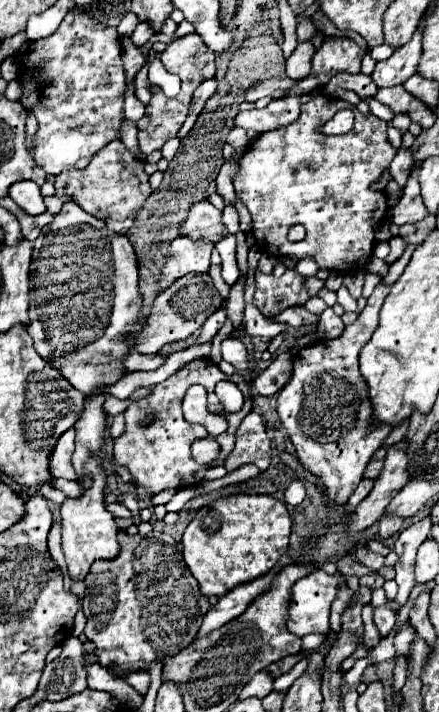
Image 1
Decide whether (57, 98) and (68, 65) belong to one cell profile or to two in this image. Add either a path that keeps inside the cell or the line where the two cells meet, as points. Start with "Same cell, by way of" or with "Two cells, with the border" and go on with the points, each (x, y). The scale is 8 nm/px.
Same cell, by way of (60, 82)

